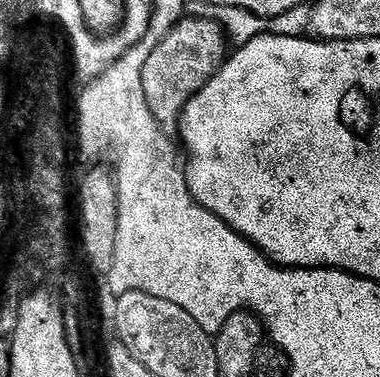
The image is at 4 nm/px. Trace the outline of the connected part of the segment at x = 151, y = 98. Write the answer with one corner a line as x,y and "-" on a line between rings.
183,17
164,37
164,41
149,48
142,62
144,97
156,121
163,125
177,124
186,102
222,68
227,58
228,38
221,24
212,19

